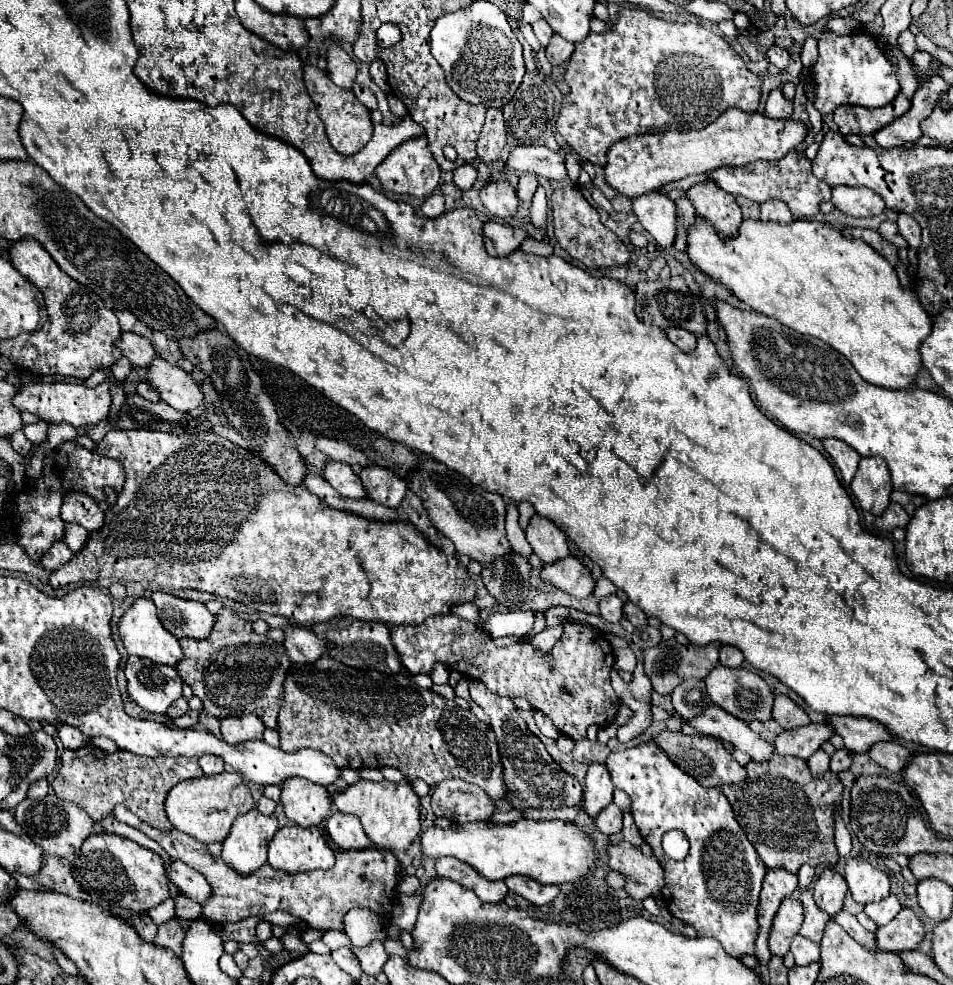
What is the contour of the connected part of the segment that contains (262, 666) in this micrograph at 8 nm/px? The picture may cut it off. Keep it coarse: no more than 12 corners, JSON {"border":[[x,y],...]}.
{"border":[[224,607],[176,671],[216,719],[276,727],[292,665]]}

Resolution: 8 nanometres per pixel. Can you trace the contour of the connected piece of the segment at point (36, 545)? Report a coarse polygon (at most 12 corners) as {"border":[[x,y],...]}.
{"border":[[66,441],[14,497],[10,525],[30,557],[64,537],[66,493],[120,491],[118,461]]}

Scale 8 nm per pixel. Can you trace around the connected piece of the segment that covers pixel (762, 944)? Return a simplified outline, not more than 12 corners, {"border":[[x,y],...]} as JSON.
{"border":[[766,873],[754,957],[768,965],[768,933],[780,903],[798,887],[794,873]]}

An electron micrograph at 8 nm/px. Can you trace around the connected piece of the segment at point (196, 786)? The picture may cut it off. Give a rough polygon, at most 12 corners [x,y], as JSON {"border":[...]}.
{"border":[[242,775],[170,789],[170,823],[204,845],[224,841],[254,799]]}

